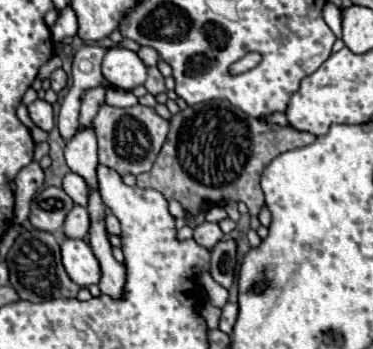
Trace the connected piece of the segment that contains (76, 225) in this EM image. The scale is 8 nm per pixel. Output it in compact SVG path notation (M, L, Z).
M75 205L65 219L65 235L71 239L81 239L83 235L89 233L89 227L91 227L89 211L81 205Z

